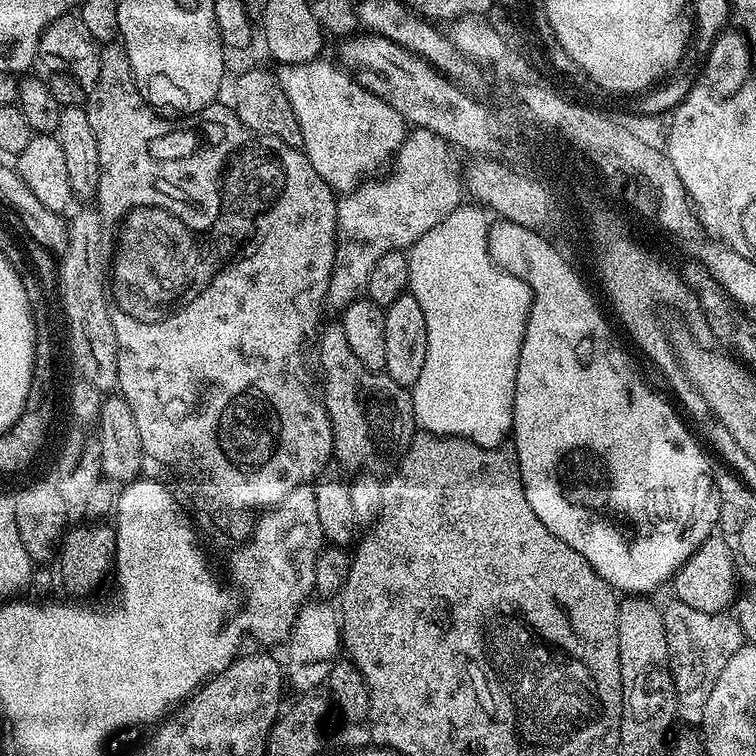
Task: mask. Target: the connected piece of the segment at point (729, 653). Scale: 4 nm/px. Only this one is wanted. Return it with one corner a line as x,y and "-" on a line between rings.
669,600
662,611
677,702
681,709
699,710
703,708
706,698
710,698
710,690
714,690
714,682
718,682
726,662
730,662
730,658
745,647
742,626
738,626
735,615
727,611
703,612
686,606
686,602
681,600

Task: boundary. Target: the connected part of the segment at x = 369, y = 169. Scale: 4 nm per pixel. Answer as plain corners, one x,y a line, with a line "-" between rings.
324,59
283,65
278,79
294,106
298,126
302,126
302,151
310,166
322,174
333,192
347,194
375,177
376,171
395,157
410,128
390,102
365,88
347,68

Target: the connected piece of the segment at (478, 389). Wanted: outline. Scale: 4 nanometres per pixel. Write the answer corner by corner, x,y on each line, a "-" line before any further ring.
461,206
446,214
434,230
426,230
406,252
408,292
418,298
426,318
426,362
422,362
422,374
410,389
412,419
435,436
461,436
483,448
498,448
512,430
516,366
532,292
524,279
503,272
492,260
488,249
489,213
483,207
471,207

